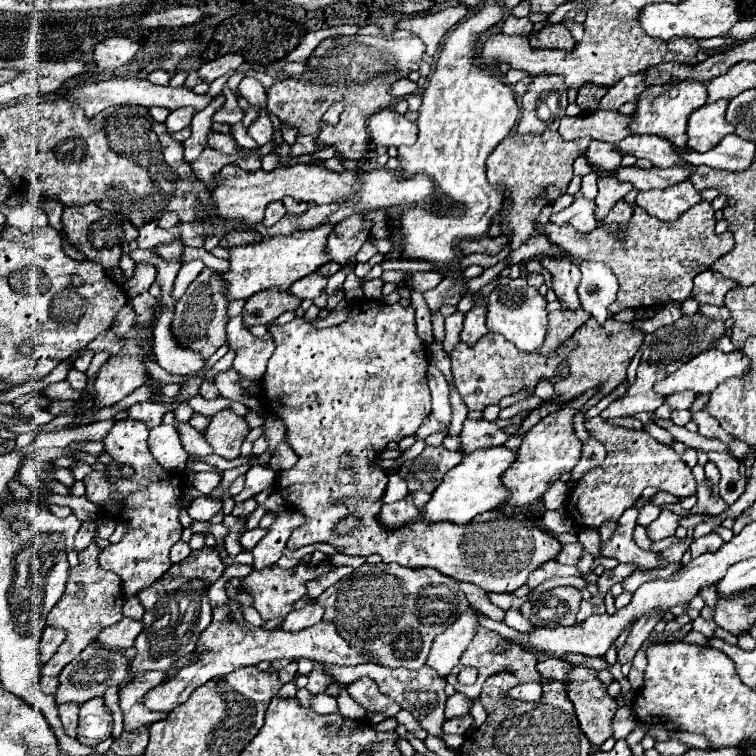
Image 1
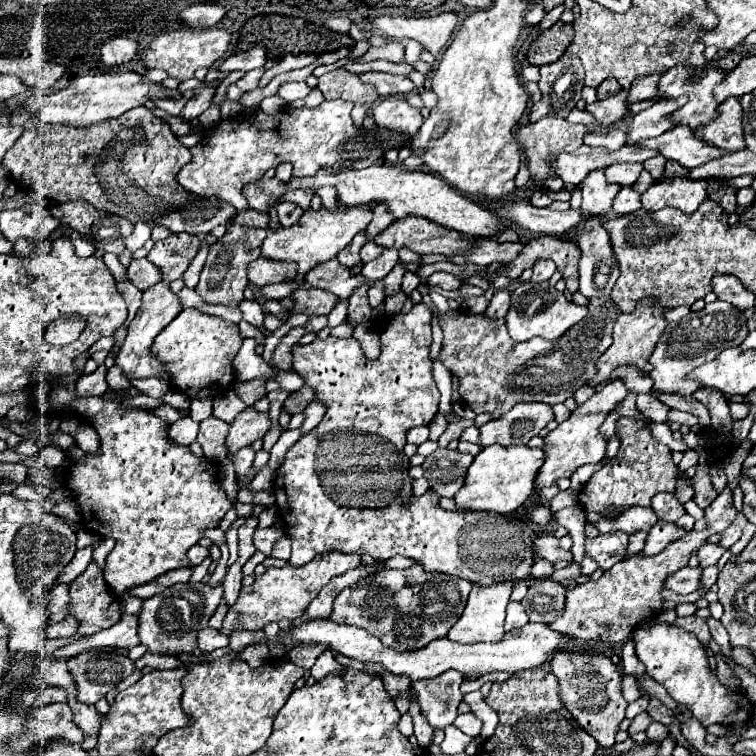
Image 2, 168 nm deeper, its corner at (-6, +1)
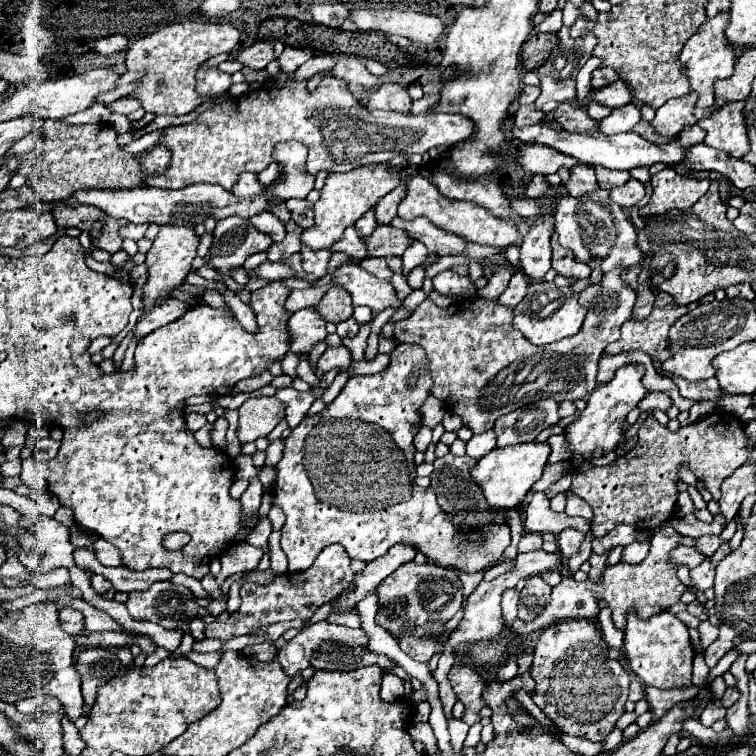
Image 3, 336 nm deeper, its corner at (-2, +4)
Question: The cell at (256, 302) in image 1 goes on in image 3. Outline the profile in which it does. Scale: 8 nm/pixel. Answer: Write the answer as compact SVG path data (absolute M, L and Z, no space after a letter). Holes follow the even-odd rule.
M331 286L323 298L319 300L319 304L313 306L315 312L319 312L325 320L329 322L343 322L353 314L353 306L351 306L351 296L349 292L345 292L339 286Z

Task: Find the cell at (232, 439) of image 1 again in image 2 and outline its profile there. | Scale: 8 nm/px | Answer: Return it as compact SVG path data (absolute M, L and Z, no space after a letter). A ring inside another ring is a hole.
M247 407L231 423L231 431L227 435L229 453L237 453L241 447L247 447L257 439L263 439L269 429L271 429L269 413L259 413L253 407Z

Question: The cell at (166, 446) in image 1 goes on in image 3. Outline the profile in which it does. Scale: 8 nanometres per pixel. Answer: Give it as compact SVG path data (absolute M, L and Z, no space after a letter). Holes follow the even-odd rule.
M187 414L187 416L185 416L185 428L187 428L189 432L197 432L197 430L203 428L205 424L207 424L207 420L205 420L203 414Z

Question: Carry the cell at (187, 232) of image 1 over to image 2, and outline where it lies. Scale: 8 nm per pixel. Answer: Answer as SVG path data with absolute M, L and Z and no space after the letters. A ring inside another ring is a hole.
M267 257L251 262L247 267L247 277L253 285L265 287L271 283L283 283L293 281L297 275L297 265L287 261L273 261Z

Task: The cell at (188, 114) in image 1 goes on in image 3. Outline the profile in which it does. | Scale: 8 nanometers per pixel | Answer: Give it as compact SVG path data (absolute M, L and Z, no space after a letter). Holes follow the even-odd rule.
M213 68L213 70L199 70L197 72L195 90L203 98L219 96L219 94L227 92L229 86L231 86L231 74L225 74L221 70L217 70L217 68Z

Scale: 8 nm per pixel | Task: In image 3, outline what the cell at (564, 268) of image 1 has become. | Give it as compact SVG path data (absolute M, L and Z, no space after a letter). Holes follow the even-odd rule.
M557 234L551 236L551 248L553 248L553 268L557 270L557 274L567 276L567 278L577 278L577 280L589 278L591 268L587 268L587 264L579 264L571 250L559 246Z

